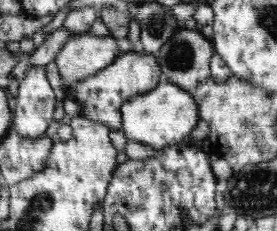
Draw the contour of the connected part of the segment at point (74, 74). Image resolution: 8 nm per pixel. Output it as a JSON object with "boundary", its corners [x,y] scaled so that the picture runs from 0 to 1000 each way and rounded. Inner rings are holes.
{"boundary":[[[329,143],[256,160],[195,251],[224,342],[253,381],[412,273],[437,203],[412,156],[347,156]]]}

